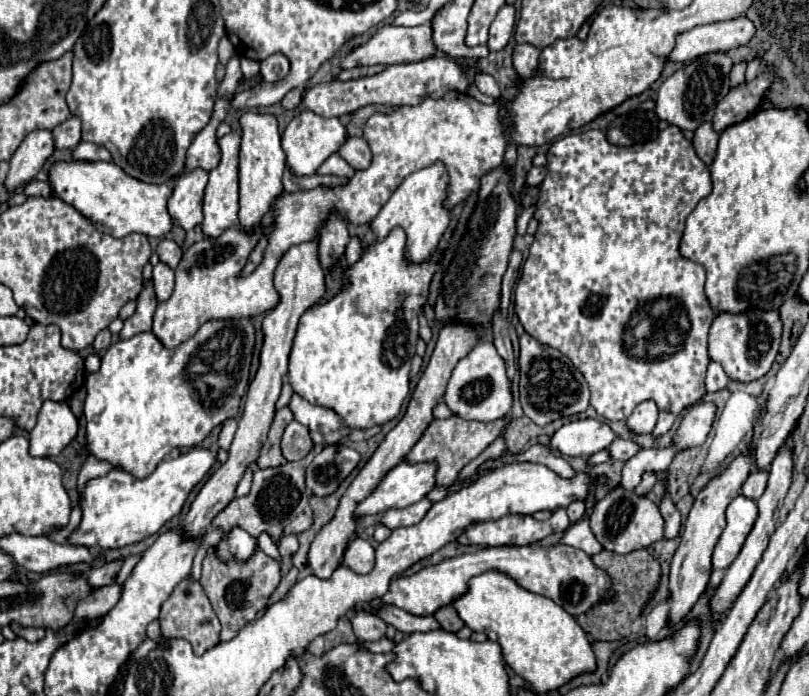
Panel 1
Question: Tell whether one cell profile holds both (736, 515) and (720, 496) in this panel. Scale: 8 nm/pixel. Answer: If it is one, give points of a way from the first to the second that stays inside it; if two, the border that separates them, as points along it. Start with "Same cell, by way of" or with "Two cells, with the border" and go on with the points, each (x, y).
Two cells, with the border (713, 569), (712, 555), (714, 547), (727, 525), (725, 514), (728, 505), (741, 494)

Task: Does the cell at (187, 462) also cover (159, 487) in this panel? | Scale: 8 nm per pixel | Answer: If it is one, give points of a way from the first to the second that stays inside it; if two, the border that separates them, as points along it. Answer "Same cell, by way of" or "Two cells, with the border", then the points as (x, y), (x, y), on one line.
Same cell, by way of (161, 488)

